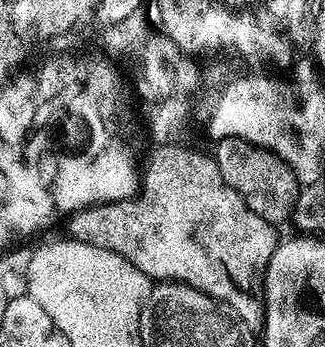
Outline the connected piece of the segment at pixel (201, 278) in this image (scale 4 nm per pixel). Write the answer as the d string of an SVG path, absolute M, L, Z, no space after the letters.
M185 144L155 145L153 147L154 151L146 158L146 167L144 167L143 170L141 167L140 170L140 192L142 188L142 194L138 192L131 197L123 197L118 201L102 201L97 204L81 207L77 212L69 215L71 218L66 222L66 230L70 234L67 235L72 236L73 241L92 244L96 248L104 248L108 252L116 252L116 256L120 256L126 260L128 264L135 266L141 274L146 275L147 279L153 280L155 283L181 283L184 286L190 286L192 289L200 291L202 294L207 294L207 296L214 299L215 302L225 304L229 307L243 323L246 321L248 325L255 325L254 327L257 327L259 323L263 321L264 306L260 301L259 295L258 298L254 295L254 281L256 281L257 278L259 281L260 275L265 271L272 252L279 244L280 235L274 231L277 229L275 229L271 223L264 221L256 212L249 210L246 203L242 201L242 197L240 197L235 190L223 184L222 177L216 168L213 157L206 155L205 158L204 155L197 154L196 151L189 150L189 148L184 145Z

